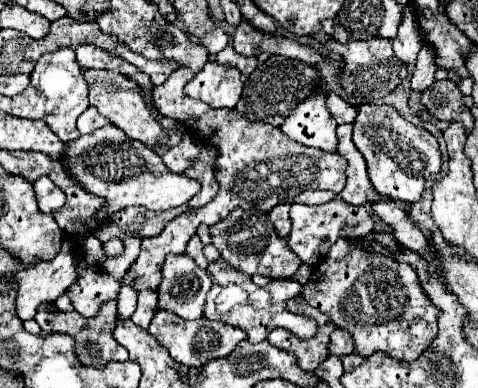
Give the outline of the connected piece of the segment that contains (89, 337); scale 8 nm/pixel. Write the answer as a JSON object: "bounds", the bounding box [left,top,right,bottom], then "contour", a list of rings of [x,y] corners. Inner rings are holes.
{"bounds":[34,300,128,366],"contour":[[[114,300],[106,302],[96,318],[84,318],[78,312],[66,312],[66,314],[60,312],[60,314],[56,314],[56,312],[48,312],[46,308],[40,308],[34,320],[42,328],[42,332],[40,332],[42,338],[48,336],[48,334],[56,334],[56,332],[72,336],[74,342],[76,342],[74,352],[76,352],[76,356],[80,358],[80,362],[84,366],[106,366],[110,360],[114,360],[114,362],[128,360],[128,352],[112,338],[112,328],[114,328],[114,320],[116,320],[116,302]]]}

